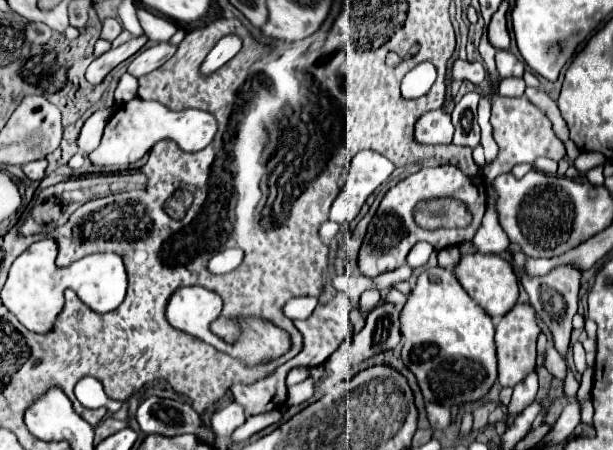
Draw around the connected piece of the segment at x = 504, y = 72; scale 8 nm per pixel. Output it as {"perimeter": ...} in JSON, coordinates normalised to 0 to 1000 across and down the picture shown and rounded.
{"perimeter":[[[811,111],[808,133],[811,133],[811,160],[817,173],[853,169],[853,160],[856,160],[856,142],[850,133],[843,133],[843,124],[834,111]]]}

